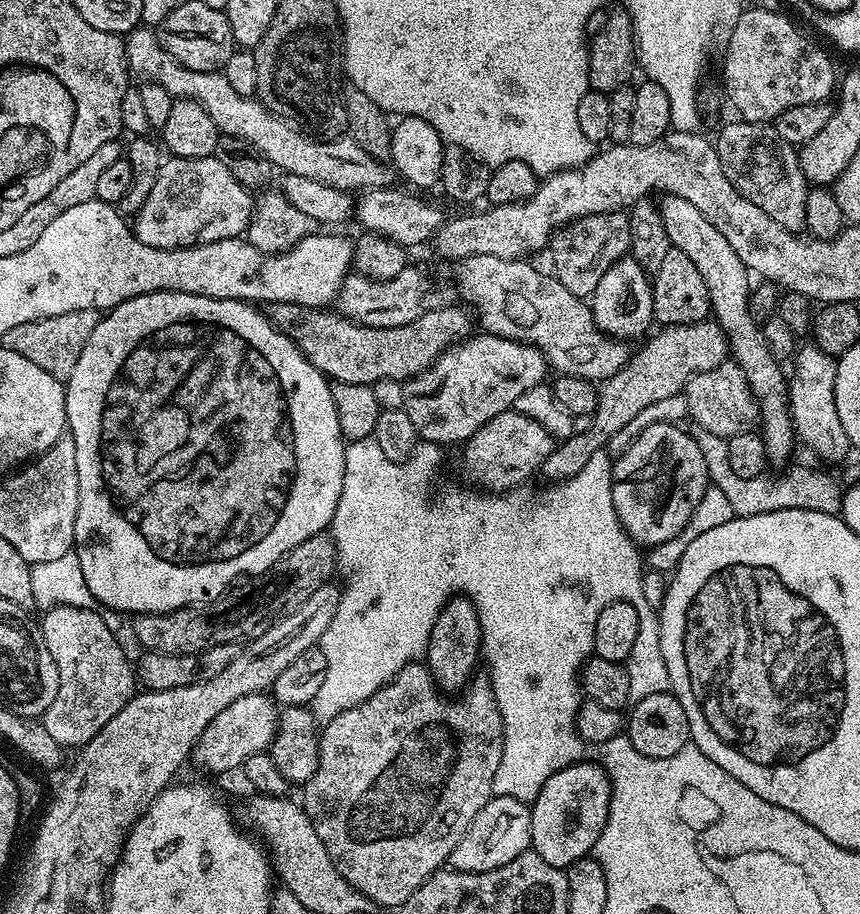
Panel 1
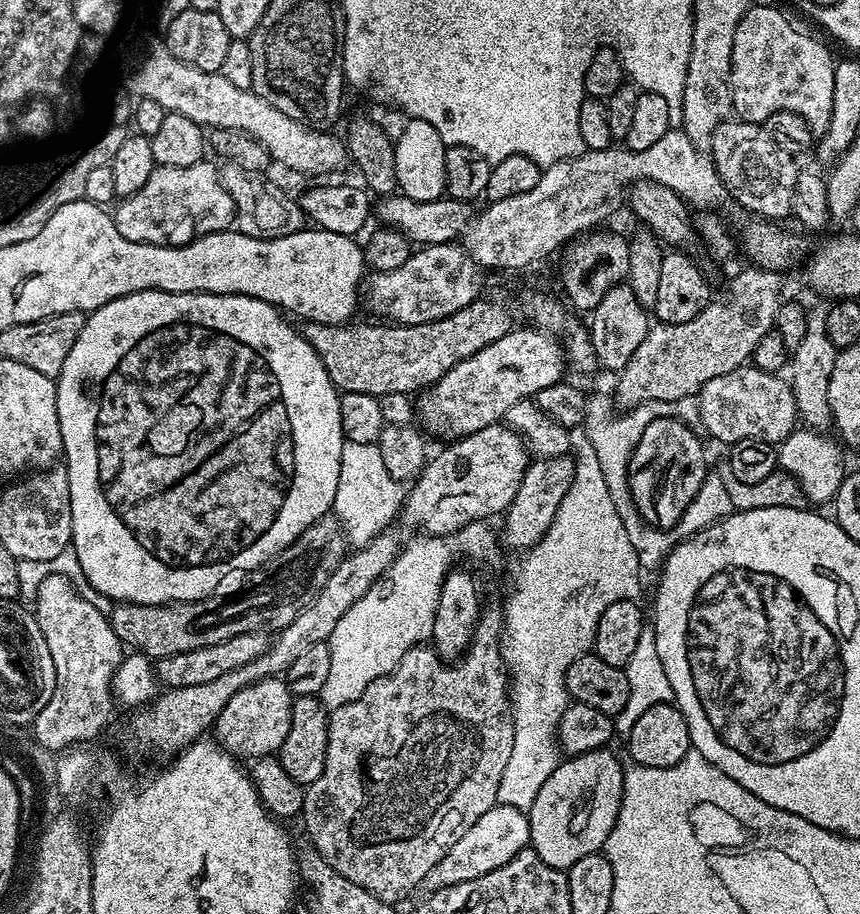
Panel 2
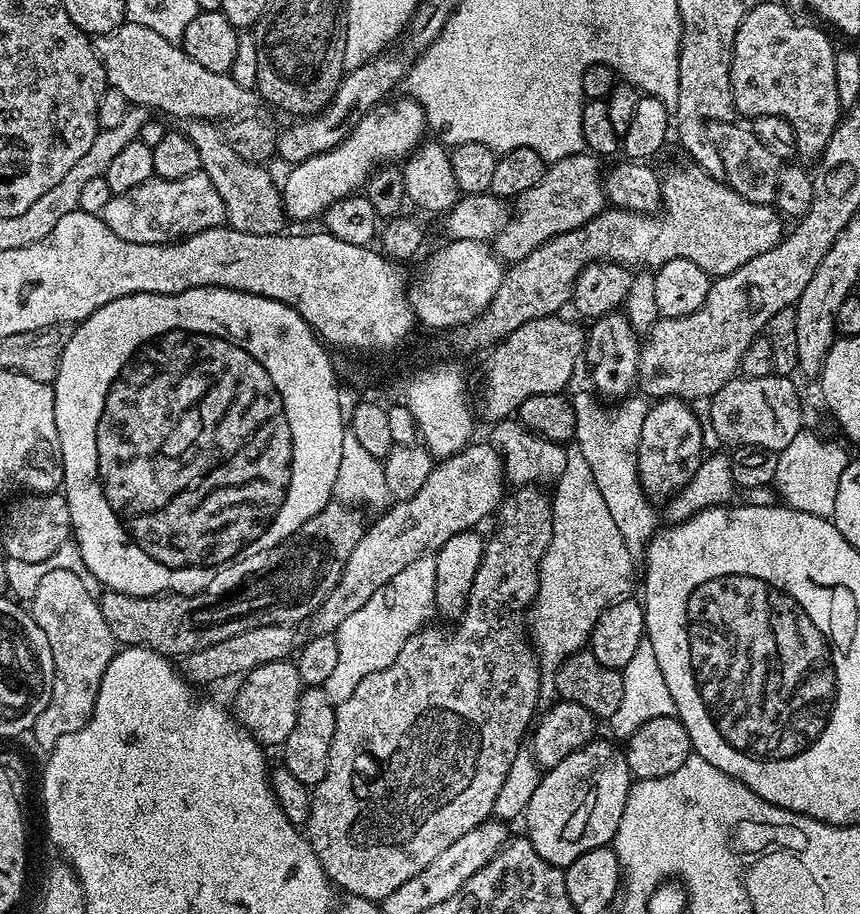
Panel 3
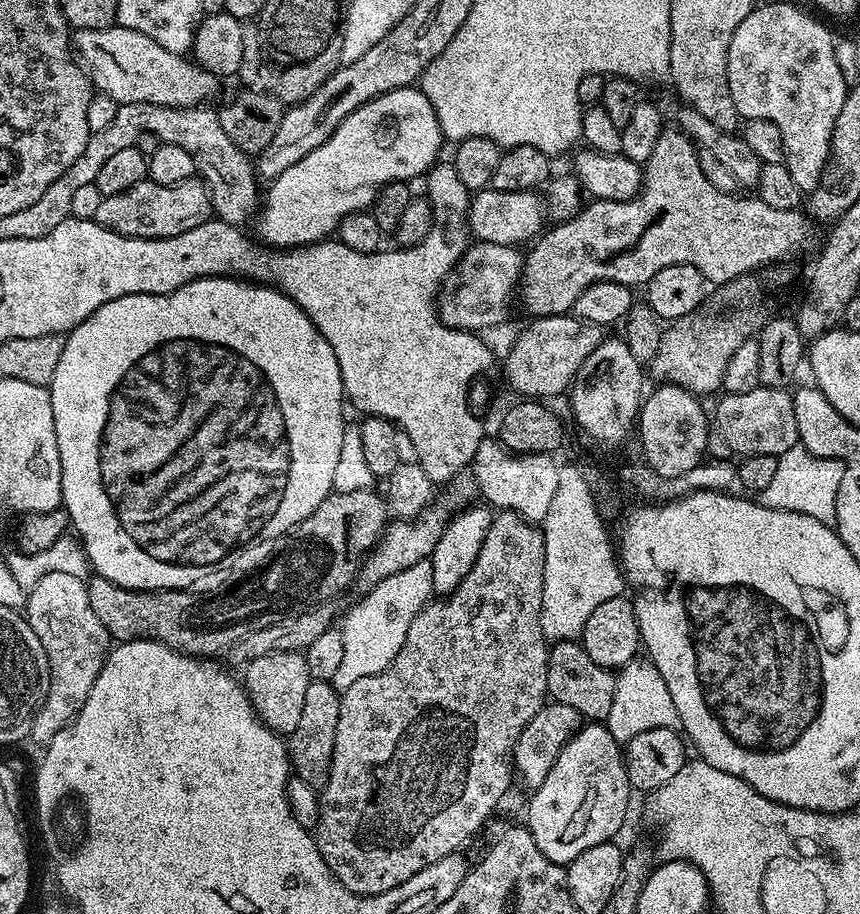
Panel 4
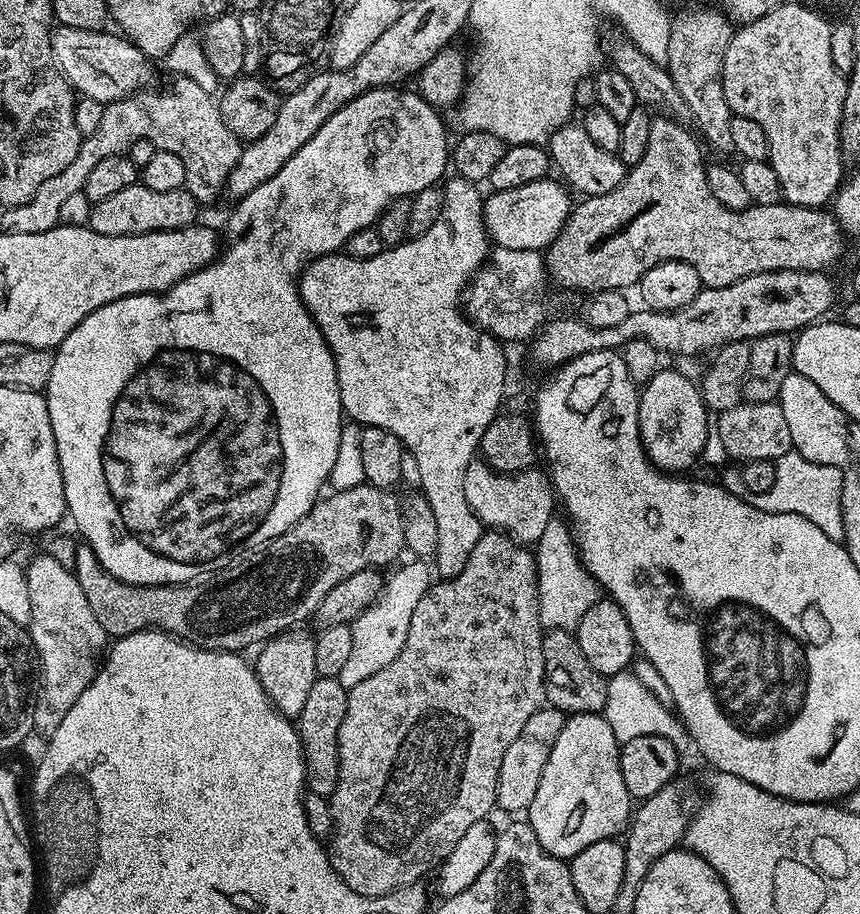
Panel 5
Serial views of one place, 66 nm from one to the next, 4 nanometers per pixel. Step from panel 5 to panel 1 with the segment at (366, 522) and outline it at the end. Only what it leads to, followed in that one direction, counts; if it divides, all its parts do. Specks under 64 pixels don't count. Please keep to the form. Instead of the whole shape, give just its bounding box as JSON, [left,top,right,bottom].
[130,534,337,656]

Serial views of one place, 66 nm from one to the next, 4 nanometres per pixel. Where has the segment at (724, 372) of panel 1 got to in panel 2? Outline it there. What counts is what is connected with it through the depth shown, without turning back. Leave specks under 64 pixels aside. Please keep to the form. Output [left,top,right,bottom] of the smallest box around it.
[698,366,798,446]

